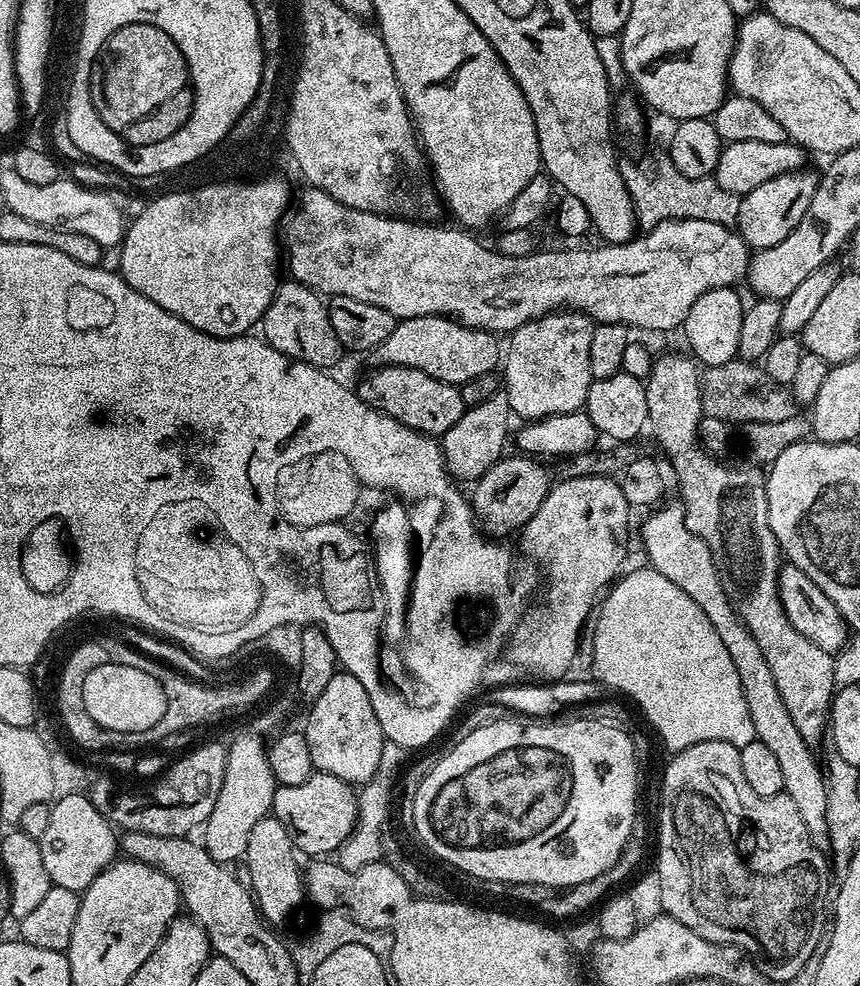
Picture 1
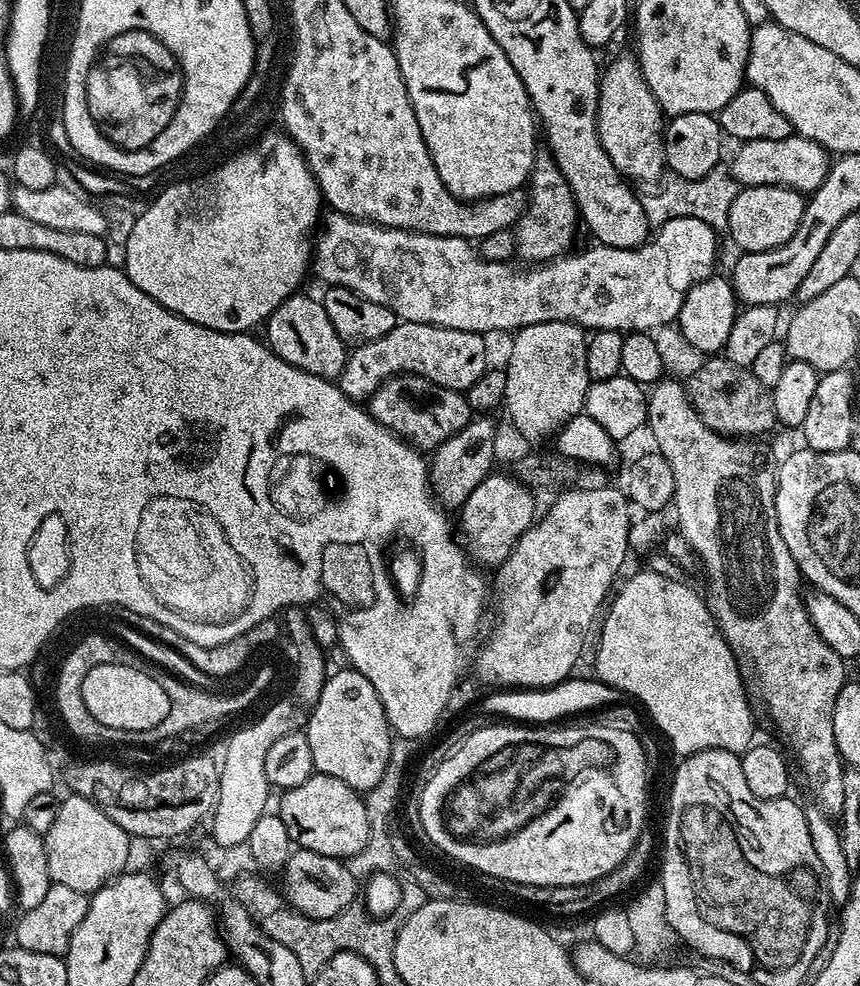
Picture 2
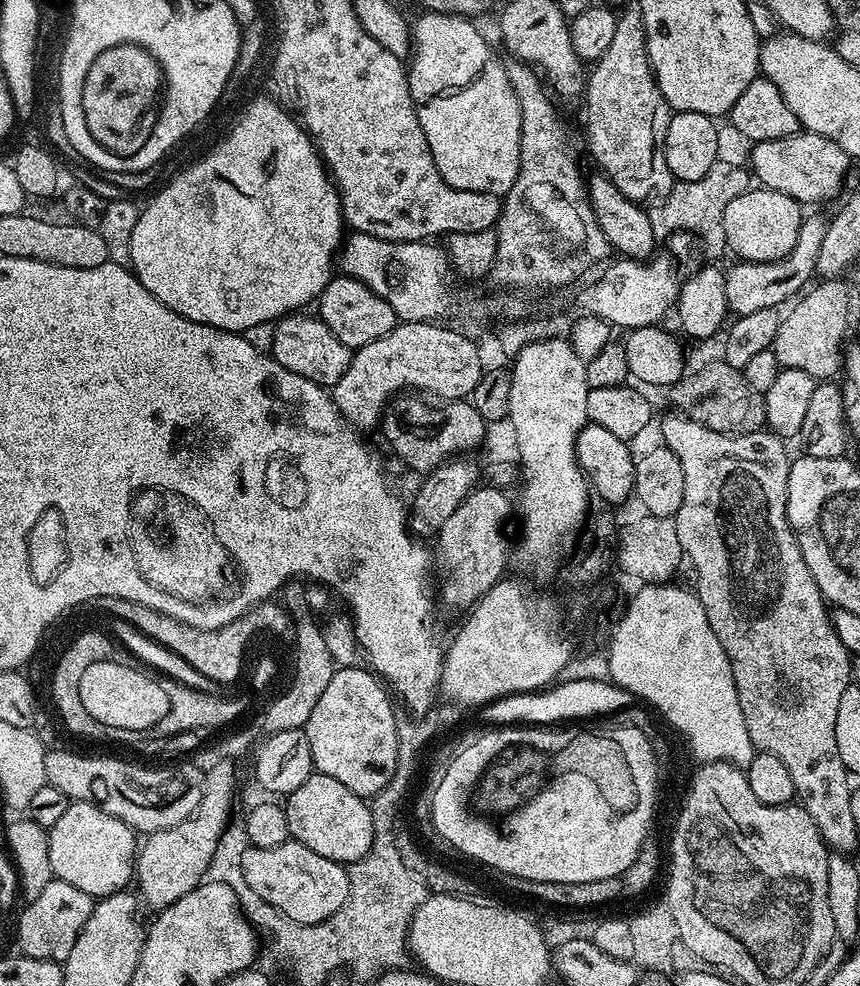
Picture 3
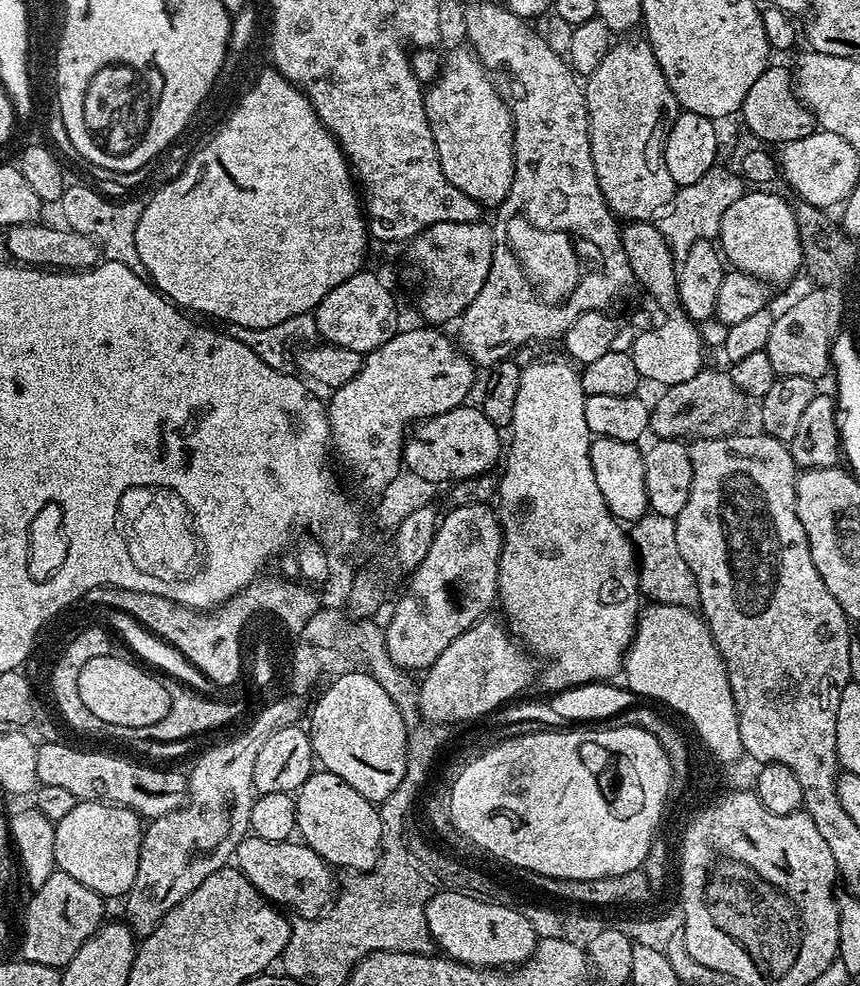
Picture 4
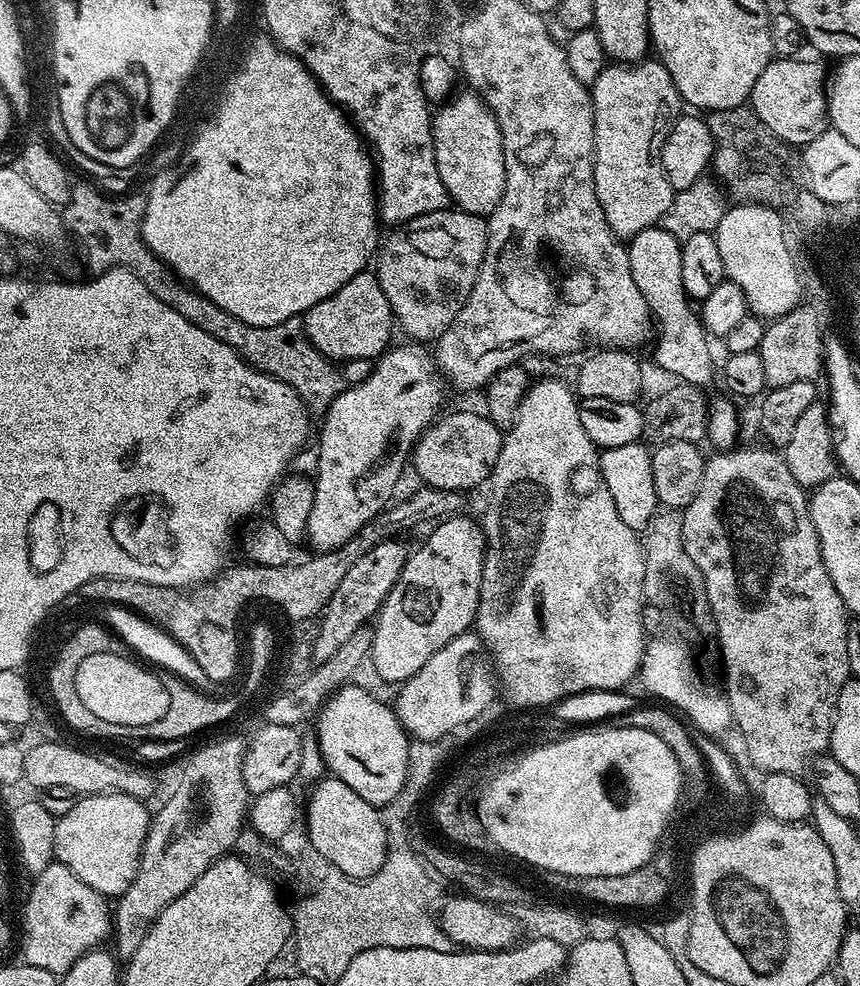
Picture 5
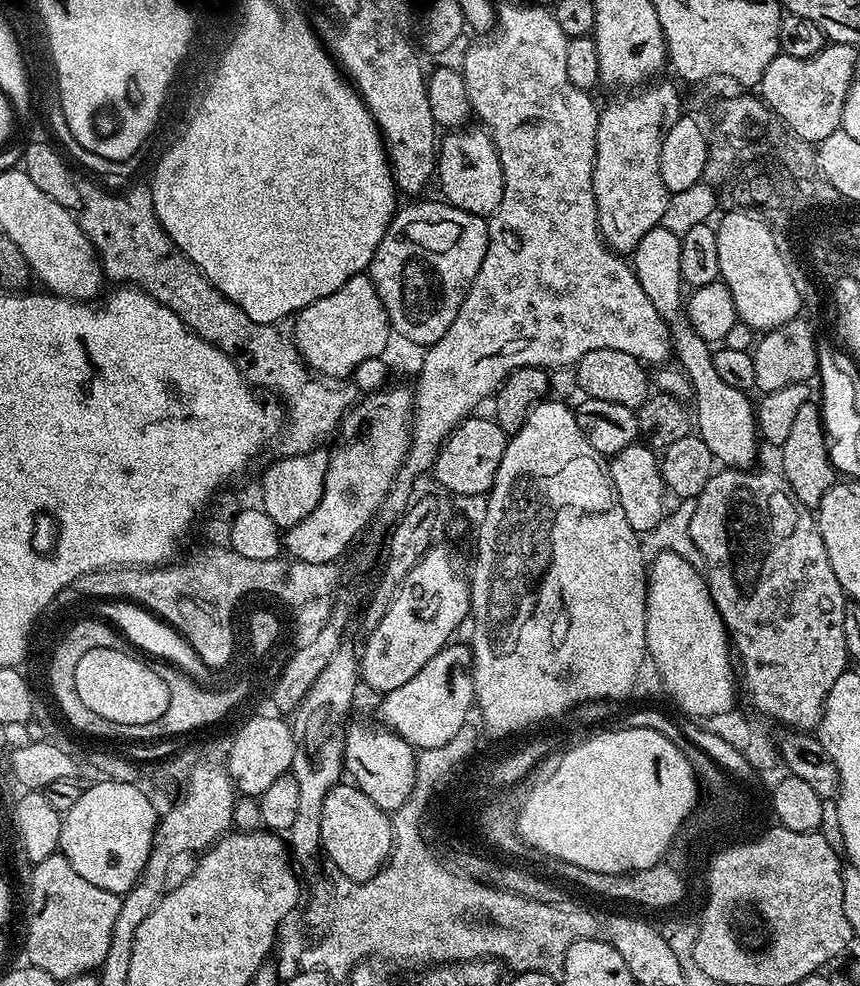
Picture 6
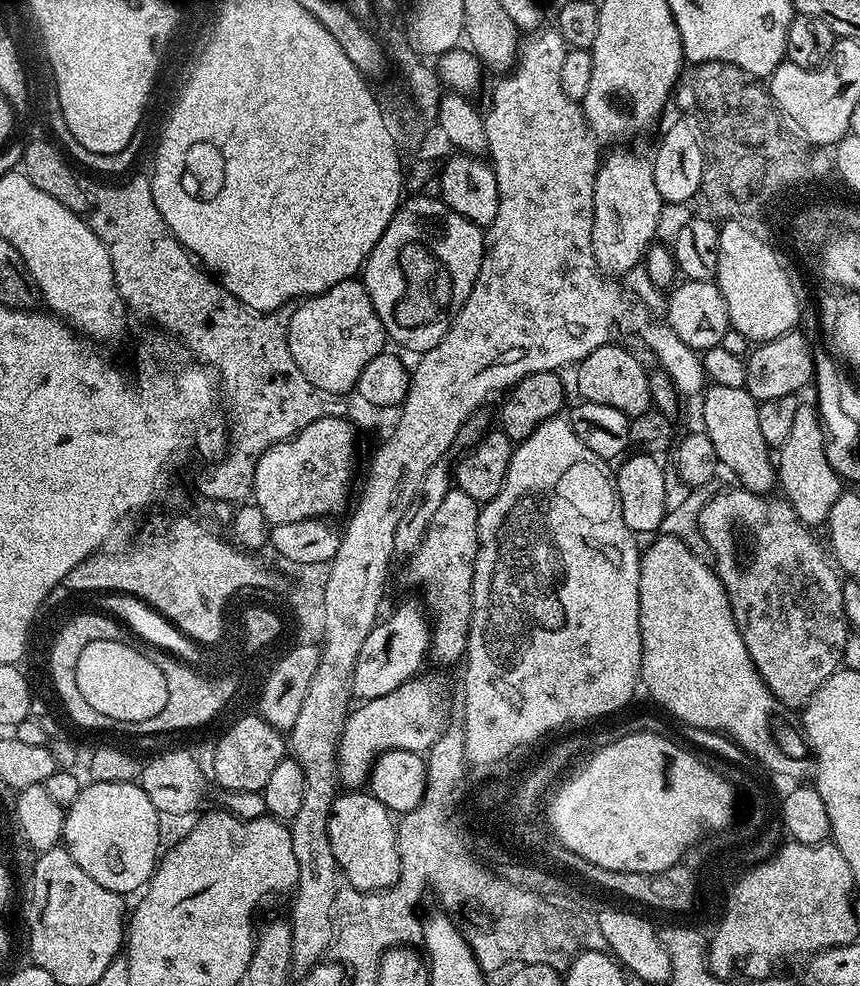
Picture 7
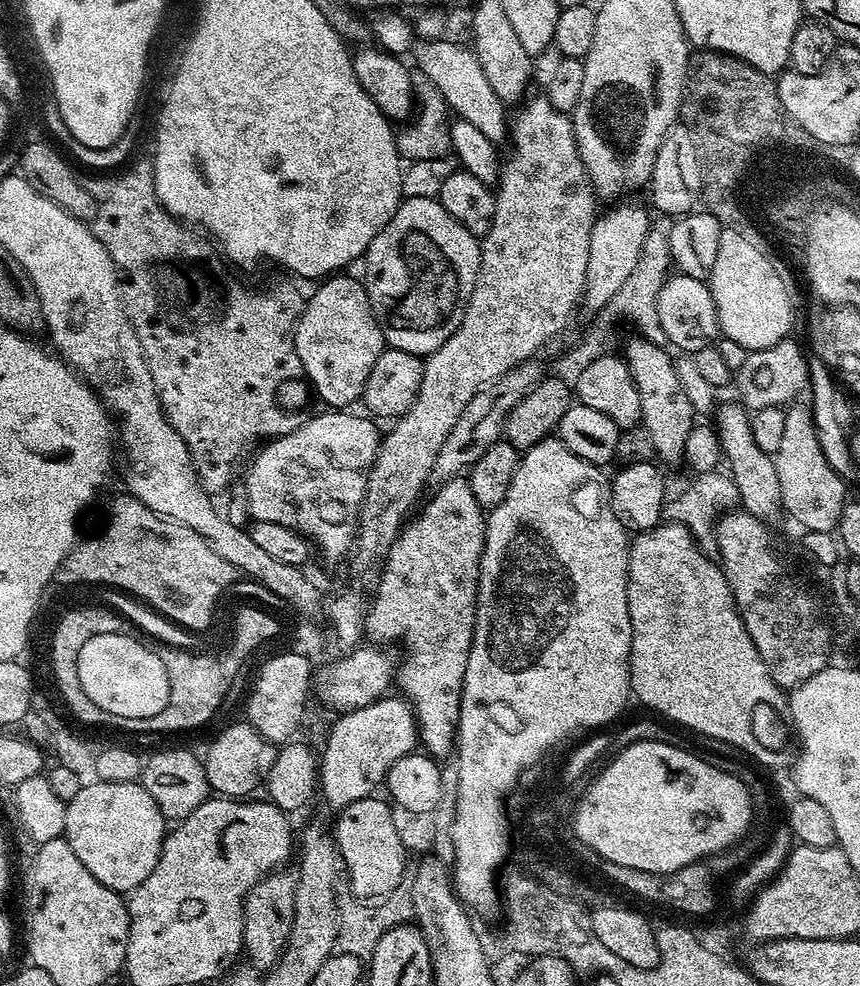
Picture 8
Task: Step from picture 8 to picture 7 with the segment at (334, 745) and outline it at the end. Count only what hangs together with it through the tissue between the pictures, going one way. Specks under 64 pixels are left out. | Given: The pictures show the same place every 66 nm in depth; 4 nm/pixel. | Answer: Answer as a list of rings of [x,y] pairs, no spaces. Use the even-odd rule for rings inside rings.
[[[413,678],[398,690],[382,694],[382,698],[363,701],[360,708],[353,707],[340,735],[336,751],[336,774],[345,789],[356,790],[369,783],[372,766],[381,752],[410,750],[427,753],[445,732],[444,700],[432,680]]]

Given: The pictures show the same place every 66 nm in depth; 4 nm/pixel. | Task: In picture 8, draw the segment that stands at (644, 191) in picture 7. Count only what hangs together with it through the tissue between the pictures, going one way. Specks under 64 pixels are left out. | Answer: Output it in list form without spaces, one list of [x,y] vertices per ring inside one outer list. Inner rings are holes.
[[[616,202],[612,209],[609,210],[608,213],[597,215],[596,222],[592,226],[592,233],[590,234],[590,242],[588,245],[590,246],[590,254],[586,258],[586,282],[584,283],[584,295],[582,297],[582,308],[583,311],[588,311],[588,314],[596,314],[600,310],[602,310],[606,305],[610,302],[612,298],[614,298],[614,294],[621,289],[622,282],[625,281],[627,277],[629,277],[629,273],[633,272],[634,266],[638,261],[638,256],[642,253],[642,246],[643,242],[646,240],[647,232],[648,232],[648,225],[650,223],[650,212],[647,207],[646,209],[643,208],[640,204],[620,204],[624,202]]]

